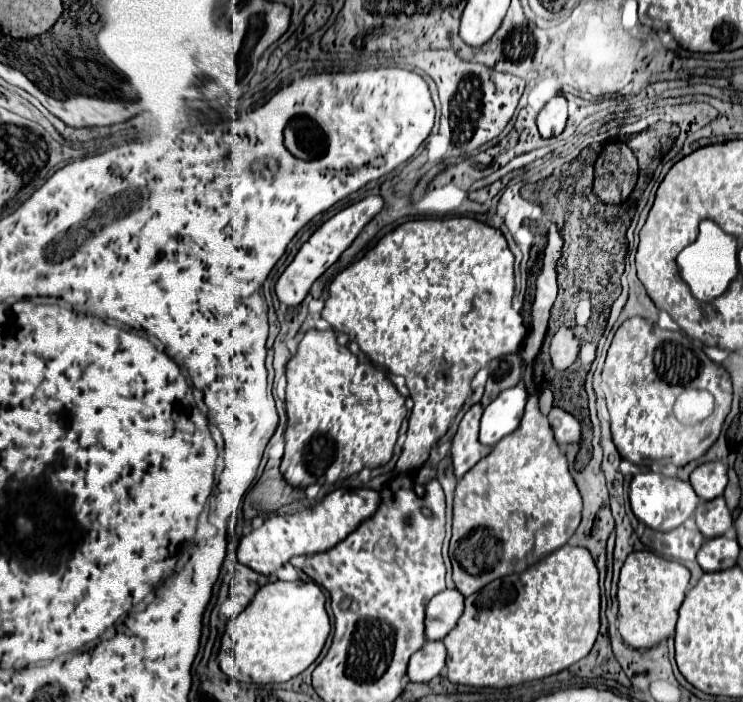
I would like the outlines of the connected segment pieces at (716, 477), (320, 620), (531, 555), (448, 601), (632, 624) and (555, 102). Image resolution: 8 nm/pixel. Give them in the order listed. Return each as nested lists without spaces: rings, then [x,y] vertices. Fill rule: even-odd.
[[[721,461],[701,463],[697,469],[693,469],[689,481],[701,499],[711,501],[723,495],[723,489],[727,485],[727,465]]]
[[[273,581],[263,585],[249,607],[241,611],[233,623],[229,623],[221,647],[221,663],[233,665],[239,673],[249,675],[253,683],[285,683],[295,675],[303,673],[321,653],[327,637],[331,633],[329,615],[325,611],[325,595],[321,587],[313,581]]]
[[[527,368],[523,379],[529,401],[527,401],[521,425],[511,433],[511,437],[503,437],[491,449],[489,457],[483,457],[473,469],[469,469],[469,473],[465,473],[465,477],[459,479],[457,489],[455,489],[453,537],[449,545],[449,555],[453,561],[455,587],[465,597],[469,597],[477,589],[485,587],[487,583],[499,577],[525,571],[529,565],[537,563],[541,557],[563,547],[569,541],[569,537],[575,533],[581,521],[581,495],[569,473],[567,457],[557,445],[551,425],[547,423],[547,417],[539,409],[533,370]]]
[[[445,589],[427,603],[425,635],[427,639],[443,639],[459,621],[465,597],[457,589]]]
[[[633,551],[623,563],[619,577],[619,633],[635,649],[649,649],[675,633],[677,611],[689,587],[689,569],[651,551]]]
[[[553,97],[537,117],[541,137],[549,139],[559,135],[565,129],[565,121],[567,121],[567,101],[565,97]]]

